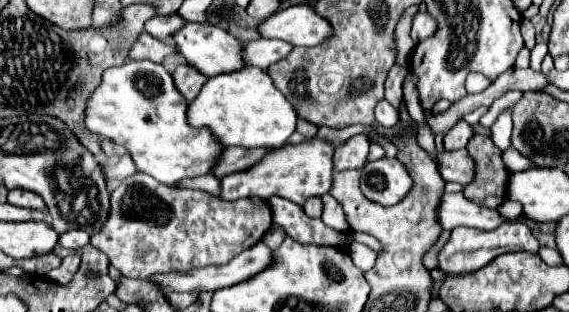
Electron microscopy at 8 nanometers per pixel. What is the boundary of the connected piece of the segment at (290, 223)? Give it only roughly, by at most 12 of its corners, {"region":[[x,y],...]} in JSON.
{"region":[[285,198],[267,200],[277,222],[303,244],[345,246],[351,236],[309,218]]}

